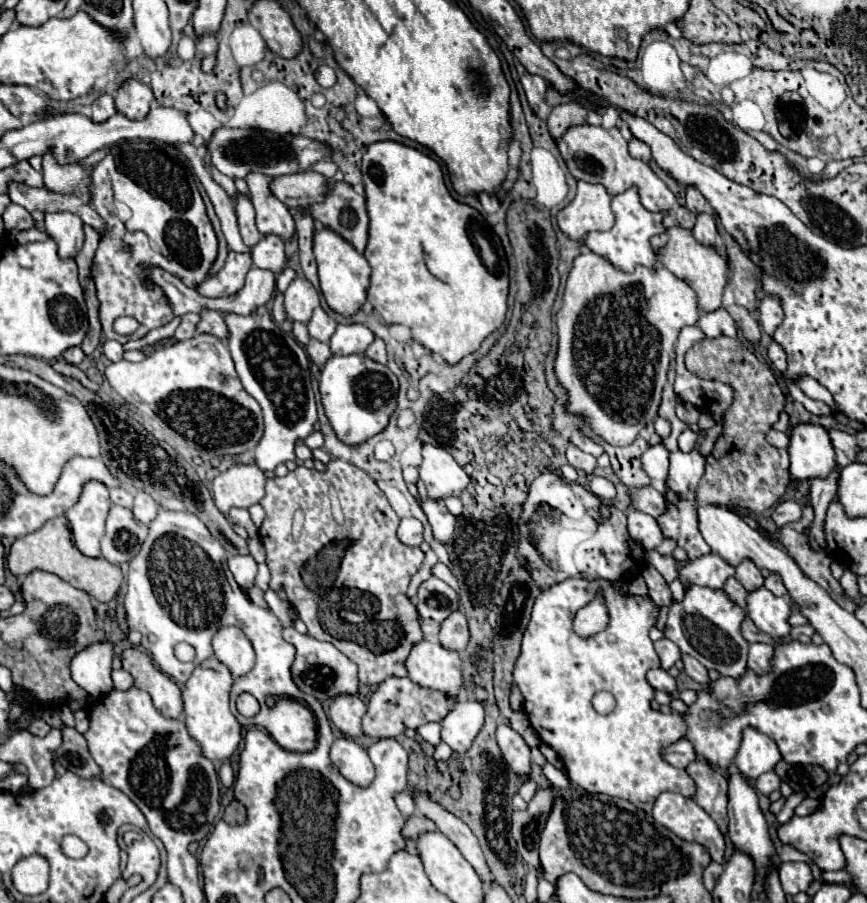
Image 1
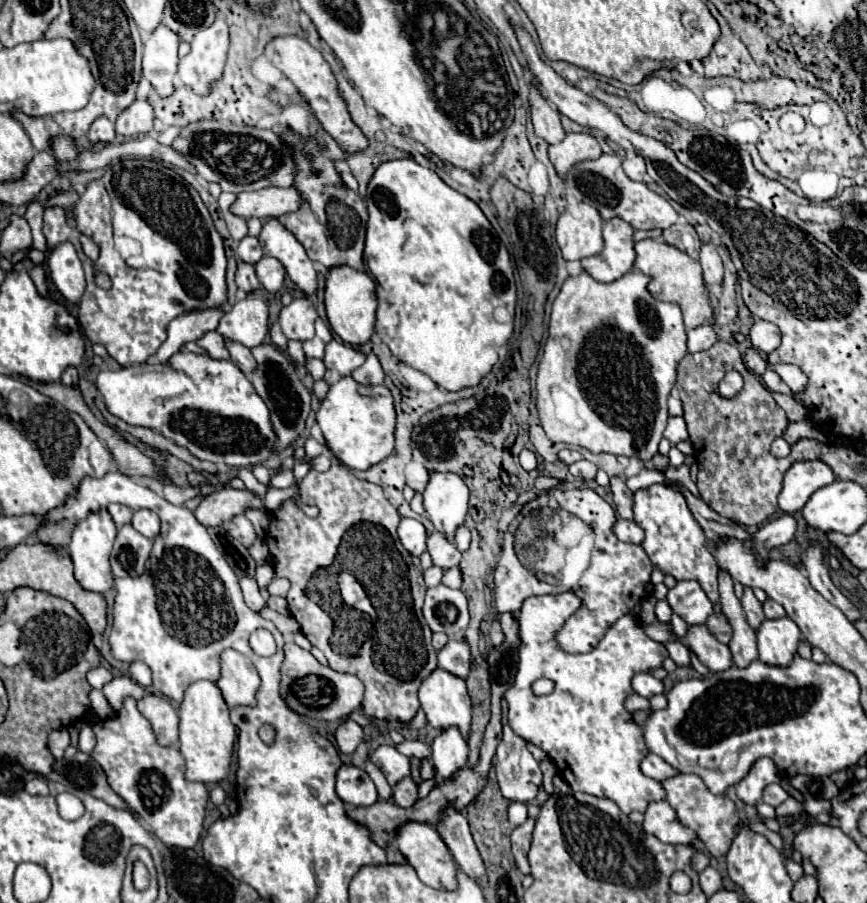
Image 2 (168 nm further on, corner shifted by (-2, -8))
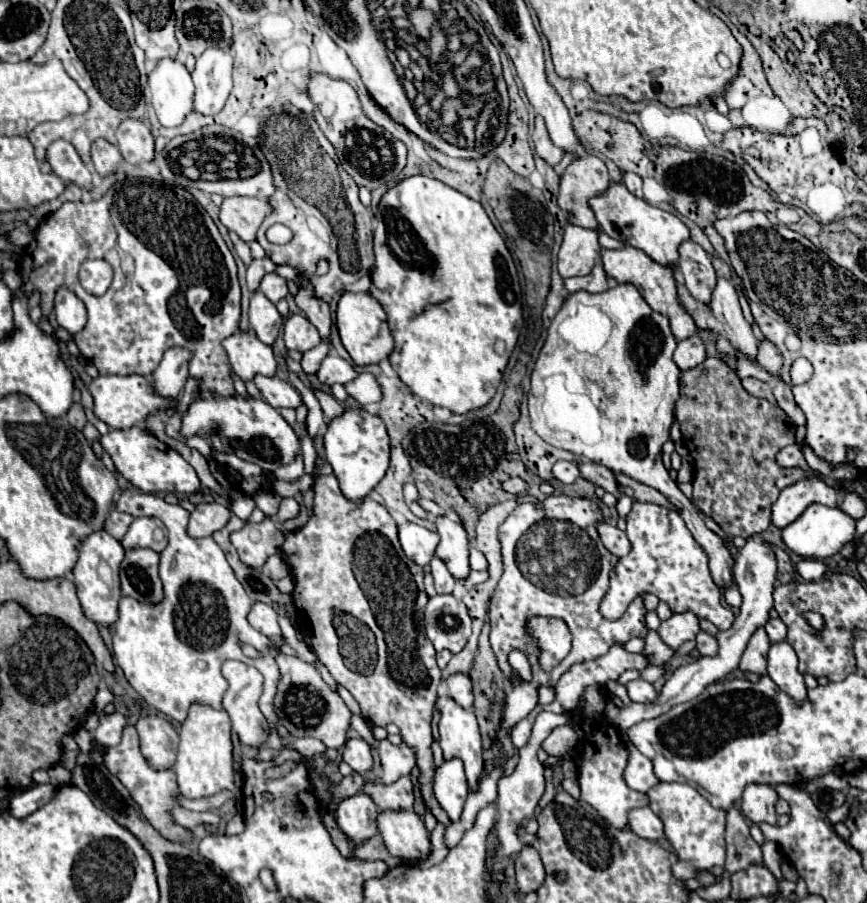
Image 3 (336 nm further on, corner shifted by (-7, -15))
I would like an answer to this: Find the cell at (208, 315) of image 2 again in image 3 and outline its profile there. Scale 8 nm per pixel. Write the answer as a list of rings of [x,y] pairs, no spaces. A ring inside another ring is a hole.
[[[172,347],[164,353],[162,363],[152,373],[156,395],[160,395],[164,399],[174,399],[182,391],[182,387],[188,379],[190,357],[192,355],[180,347]]]

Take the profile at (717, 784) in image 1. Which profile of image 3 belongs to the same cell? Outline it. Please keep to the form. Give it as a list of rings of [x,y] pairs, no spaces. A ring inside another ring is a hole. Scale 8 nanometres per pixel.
[[[658,783],[648,789],[648,805],[660,817],[664,825],[664,837],[674,847],[676,863],[672,865],[672,875],[676,879],[692,879],[696,871],[710,871],[712,867],[722,867],[726,861],[726,843],[724,843],[724,825],[726,813],[714,809],[696,789],[684,783]]]

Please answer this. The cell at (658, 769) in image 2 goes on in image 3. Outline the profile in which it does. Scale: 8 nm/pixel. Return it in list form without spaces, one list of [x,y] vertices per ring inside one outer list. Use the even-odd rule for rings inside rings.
[[[628,743],[626,749],[628,749],[628,765],[624,769],[626,785],[634,791],[646,793],[650,787],[654,787],[658,783],[658,779],[652,771],[652,763],[634,745]]]

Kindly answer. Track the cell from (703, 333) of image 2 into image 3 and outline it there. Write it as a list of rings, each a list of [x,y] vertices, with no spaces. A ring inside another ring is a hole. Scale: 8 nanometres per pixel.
[[[698,335],[688,337],[684,341],[678,341],[678,347],[674,351],[674,363],[678,365],[680,371],[694,369],[704,359],[706,359],[706,353],[704,353],[704,345],[702,345]]]

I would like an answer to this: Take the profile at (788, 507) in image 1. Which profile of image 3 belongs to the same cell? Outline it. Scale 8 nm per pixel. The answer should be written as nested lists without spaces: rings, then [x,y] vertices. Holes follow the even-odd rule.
[[[748,539],[748,543],[738,551],[738,559],[736,559],[736,565],[734,565],[734,579],[738,581],[738,587],[740,587],[740,593],[742,593],[742,607],[740,607],[740,613],[738,613],[734,625],[728,631],[716,633],[718,653],[714,657],[700,657],[698,661],[692,661],[684,667],[678,667],[668,677],[662,691],[658,693],[658,697],[652,703],[630,703],[626,707],[616,707],[612,701],[608,701],[604,711],[602,711],[602,717],[604,717],[606,723],[614,725],[618,731],[624,733],[628,727],[632,727],[632,725],[636,725],[644,719],[654,719],[654,717],[670,711],[674,705],[680,705],[680,703],[686,703],[686,701],[698,697],[708,685],[712,685],[716,681],[722,681],[730,671],[734,671],[738,667],[740,655],[744,653],[752,633],[768,623],[768,619],[770,619],[768,613],[774,607],[772,591],[774,591],[774,585],[776,585],[776,557],[764,541]]]

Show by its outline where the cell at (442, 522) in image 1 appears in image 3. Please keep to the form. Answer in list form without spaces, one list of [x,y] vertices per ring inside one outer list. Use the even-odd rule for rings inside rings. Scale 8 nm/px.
[[[432,559],[430,561],[430,567],[432,567],[432,577],[434,577],[434,589],[438,595],[442,593],[452,593],[454,591],[454,579],[452,575],[448,575],[448,569],[444,567],[444,563],[440,563],[440,559]]]

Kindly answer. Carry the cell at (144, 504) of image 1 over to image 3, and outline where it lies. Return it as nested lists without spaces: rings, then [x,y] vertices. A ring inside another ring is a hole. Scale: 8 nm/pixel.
[[[138,517],[120,543],[124,549],[152,549],[160,553],[168,545],[168,531],[160,519]]]

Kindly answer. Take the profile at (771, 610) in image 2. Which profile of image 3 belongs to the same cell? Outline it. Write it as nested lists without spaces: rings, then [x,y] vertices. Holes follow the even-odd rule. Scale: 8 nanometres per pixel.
[[[770,619],[770,621],[766,623],[764,631],[768,633],[770,643],[780,643],[780,641],[786,639],[786,627],[784,627],[784,623],[782,623],[780,619]]]

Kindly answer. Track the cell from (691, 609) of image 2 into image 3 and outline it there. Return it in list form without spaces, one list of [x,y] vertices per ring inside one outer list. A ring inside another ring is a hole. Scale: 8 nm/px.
[[[684,613],[684,615],[672,615],[668,621],[662,621],[658,635],[668,647],[676,649],[686,641],[692,641],[698,631],[700,629],[698,629],[696,615]]]

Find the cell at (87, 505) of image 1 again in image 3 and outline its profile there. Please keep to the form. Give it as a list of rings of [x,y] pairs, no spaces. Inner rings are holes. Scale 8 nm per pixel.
[[[96,531],[84,541],[84,547],[80,549],[80,559],[72,571],[82,611],[100,629],[102,627],[112,629],[118,619],[118,601],[122,597],[118,569],[122,559],[124,559],[124,549],[120,547],[120,543],[112,539],[112,535],[108,535],[106,531]]]

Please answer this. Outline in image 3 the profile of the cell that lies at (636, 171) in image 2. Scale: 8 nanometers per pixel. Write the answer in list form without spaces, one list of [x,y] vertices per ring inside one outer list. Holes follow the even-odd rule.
[[[624,173],[622,175],[622,183],[626,185],[626,189],[636,195],[636,197],[642,197],[642,177],[636,175],[636,173]]]

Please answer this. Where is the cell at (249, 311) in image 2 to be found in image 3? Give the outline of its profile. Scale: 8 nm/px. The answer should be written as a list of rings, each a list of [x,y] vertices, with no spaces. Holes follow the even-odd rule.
[[[236,331],[222,345],[230,357],[232,371],[242,381],[252,381],[256,375],[264,377],[276,375],[272,347],[264,347],[264,343],[260,343],[260,339],[252,335],[252,331]]]

